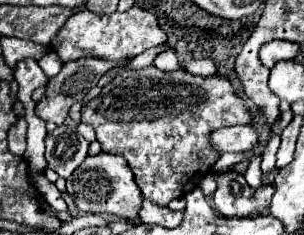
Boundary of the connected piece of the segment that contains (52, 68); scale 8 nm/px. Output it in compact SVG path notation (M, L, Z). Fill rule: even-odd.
M48 50L46 56L38 60L38 64L40 64L40 68L44 70L44 74L46 74L48 78L54 78L54 76L60 72L60 68L62 68L62 62L56 58L56 54L54 54L52 50Z

